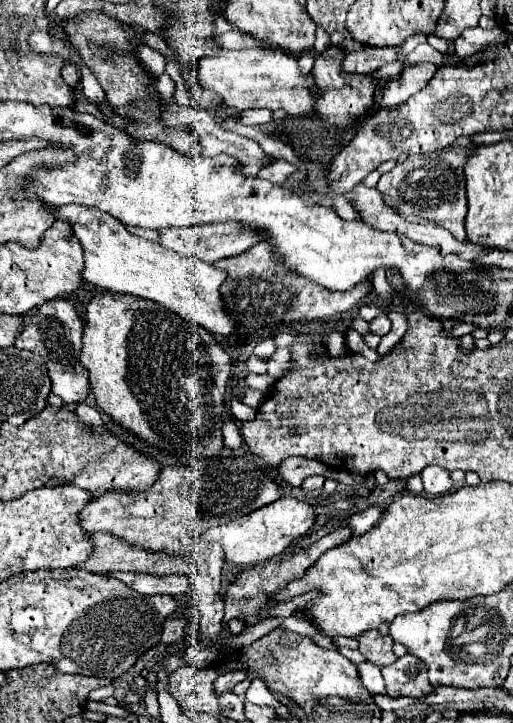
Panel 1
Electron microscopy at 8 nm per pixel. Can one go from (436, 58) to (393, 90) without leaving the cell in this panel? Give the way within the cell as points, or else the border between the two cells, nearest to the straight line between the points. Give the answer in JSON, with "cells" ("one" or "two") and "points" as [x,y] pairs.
{"cells":"two","points":[[404,66],[414,66],[418,63],[433,63],[434,65],[438,66]]}

